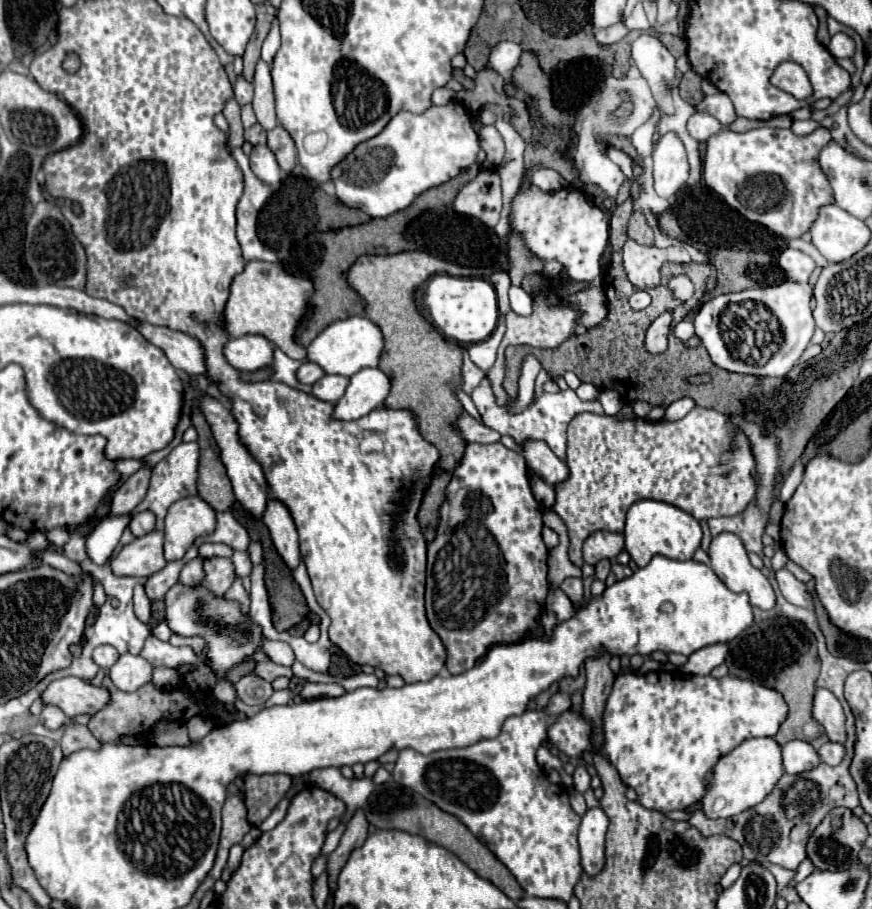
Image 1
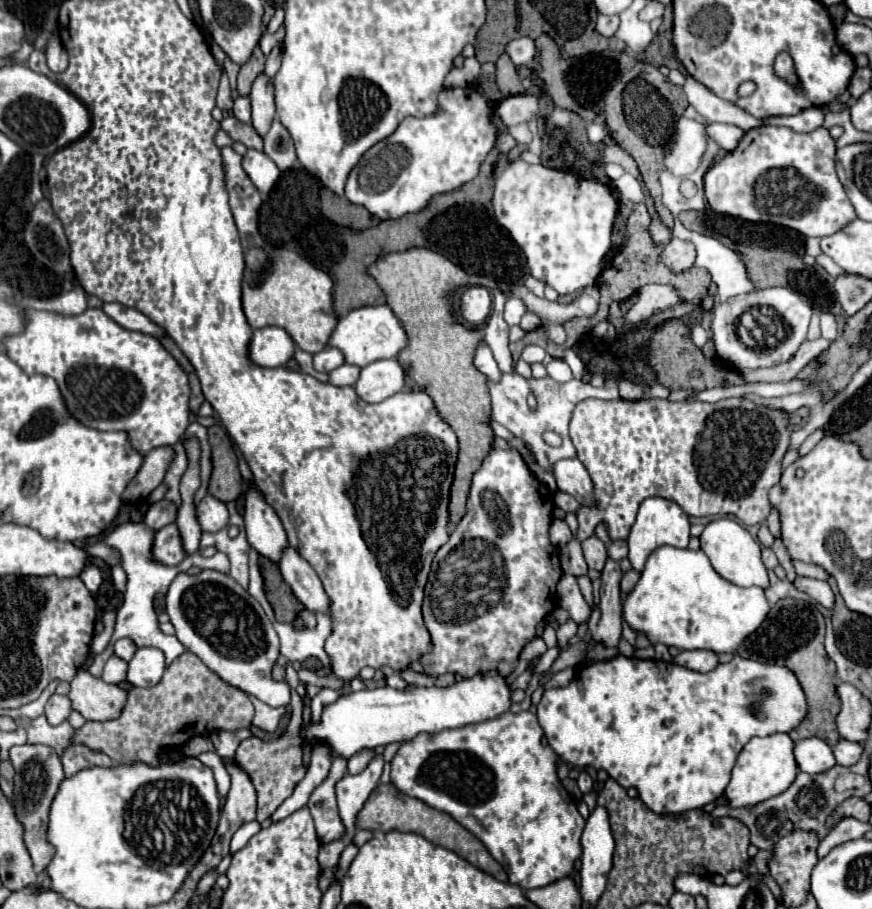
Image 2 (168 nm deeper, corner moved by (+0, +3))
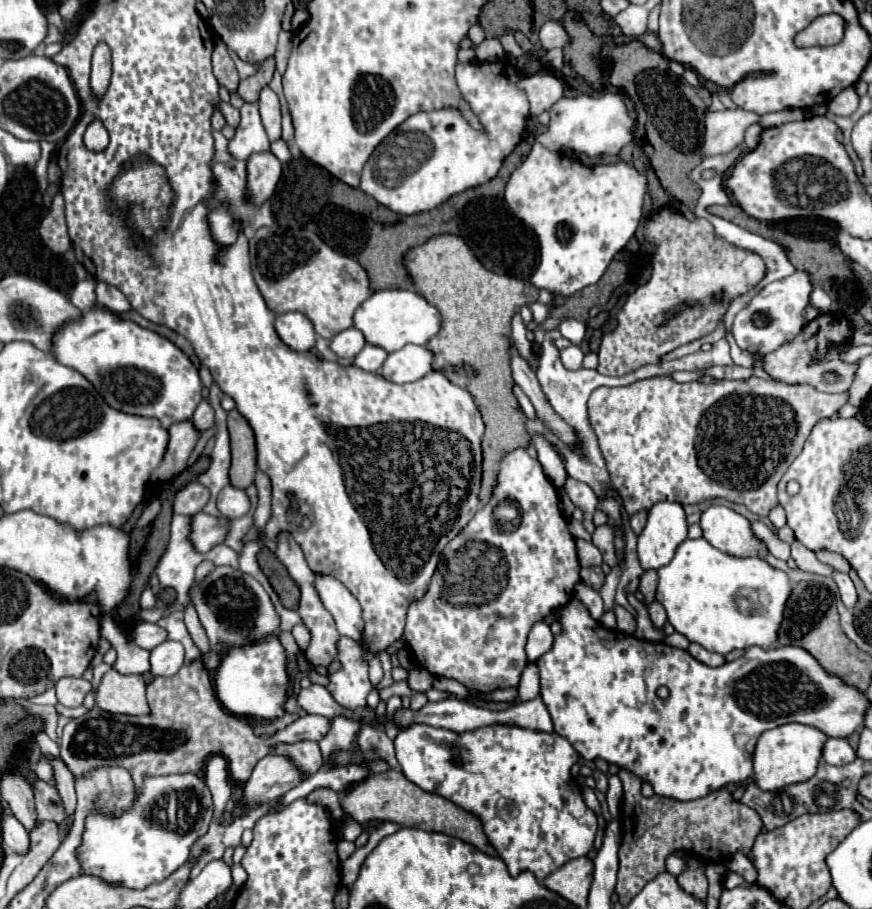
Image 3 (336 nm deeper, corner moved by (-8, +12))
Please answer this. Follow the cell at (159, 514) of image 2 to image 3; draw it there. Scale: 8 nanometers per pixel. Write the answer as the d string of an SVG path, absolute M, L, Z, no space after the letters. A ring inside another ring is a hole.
M191 482L183 490L177 492L173 508L175 508L177 514L189 514L189 516L193 516L193 514L197 514L197 512L203 510L203 506L207 504L209 496L211 496L211 492L203 484Z

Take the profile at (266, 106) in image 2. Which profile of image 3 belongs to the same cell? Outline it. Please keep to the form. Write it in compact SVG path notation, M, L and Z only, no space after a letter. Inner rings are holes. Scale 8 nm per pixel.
M263 88L257 106L259 106L259 112L261 112L263 126L269 134L269 140L271 142L279 140L282 134L282 114L277 94L271 88Z

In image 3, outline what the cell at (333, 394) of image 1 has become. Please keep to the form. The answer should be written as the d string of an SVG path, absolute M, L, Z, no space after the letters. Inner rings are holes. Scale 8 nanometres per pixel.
M365 344L365 348L355 356L355 366L363 368L367 372L379 372L383 362L387 360L387 356L389 356L389 352L385 352L383 348Z

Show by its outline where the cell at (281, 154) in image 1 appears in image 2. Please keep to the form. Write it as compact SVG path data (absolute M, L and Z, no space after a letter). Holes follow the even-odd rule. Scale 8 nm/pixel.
M275 117L269 133L263 137L263 141L265 141L265 153L275 161L275 165L281 171L287 171L293 167L293 163L297 161L295 145L293 145L289 131L281 125L281 121L277 117Z

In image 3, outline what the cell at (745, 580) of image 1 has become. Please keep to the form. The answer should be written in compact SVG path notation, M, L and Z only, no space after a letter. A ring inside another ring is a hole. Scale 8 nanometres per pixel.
M709 506L701 514L699 526L703 530L703 538L721 552L735 556L755 554L761 558L767 554L763 542L755 542L755 538L751 538L749 520L727 506Z

